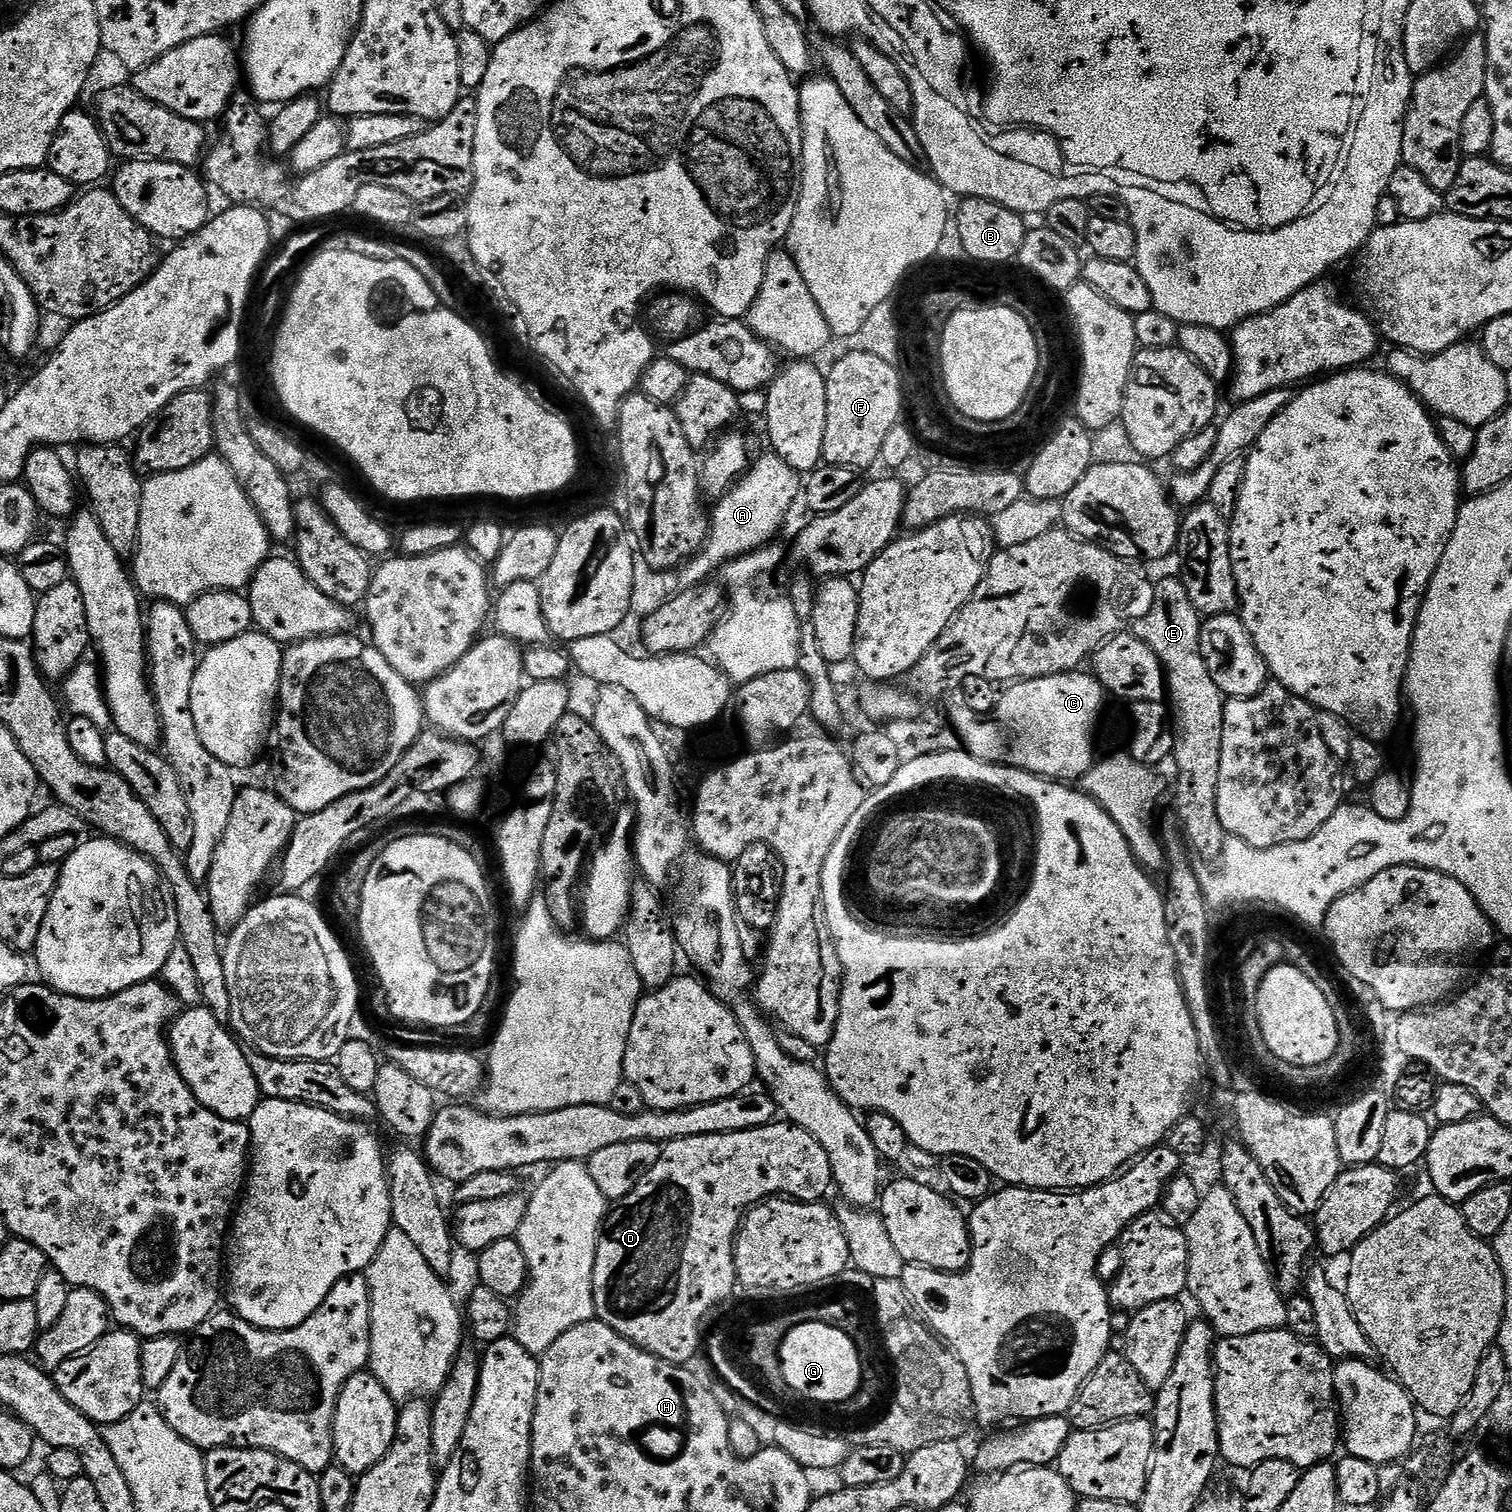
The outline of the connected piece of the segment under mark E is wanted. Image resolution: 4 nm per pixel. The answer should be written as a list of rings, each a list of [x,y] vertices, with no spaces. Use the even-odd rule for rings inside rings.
[[[1183,579],[1164,580],[1155,585],[1155,590],[1156,599],[1152,602],[1152,609],[1136,621],[1134,635],[1146,642],[1146,646],[1150,646],[1164,664],[1170,708],[1174,713],[1174,757],[1176,756],[1176,764],[1180,767],[1180,776],[1184,779],[1184,788],[1188,792],[1208,796],[1205,804],[1190,801],[1188,808],[1180,812],[1180,824],[1184,827],[1184,834],[1192,843],[1193,850],[1201,856],[1200,860],[1216,862],[1223,854],[1226,839],[1222,822],[1218,822],[1215,799],[1212,799],[1218,786],[1226,697],[1218,690],[1214,678],[1210,678],[1210,670],[1200,652],[1202,617],[1194,602],[1190,602],[1190,594],[1186,594]]]

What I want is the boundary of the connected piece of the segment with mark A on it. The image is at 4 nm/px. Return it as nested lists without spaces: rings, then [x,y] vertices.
[[[766,452],[757,461],[755,459],[727,494],[717,499],[717,505],[710,514],[708,541],[692,559],[677,569],[677,587],[682,590],[697,588],[711,577],[708,575],[715,568],[717,571],[729,560],[756,552],[771,543],[792,506],[796,500],[799,501],[802,491],[801,473],[796,472],[782,457]]]

